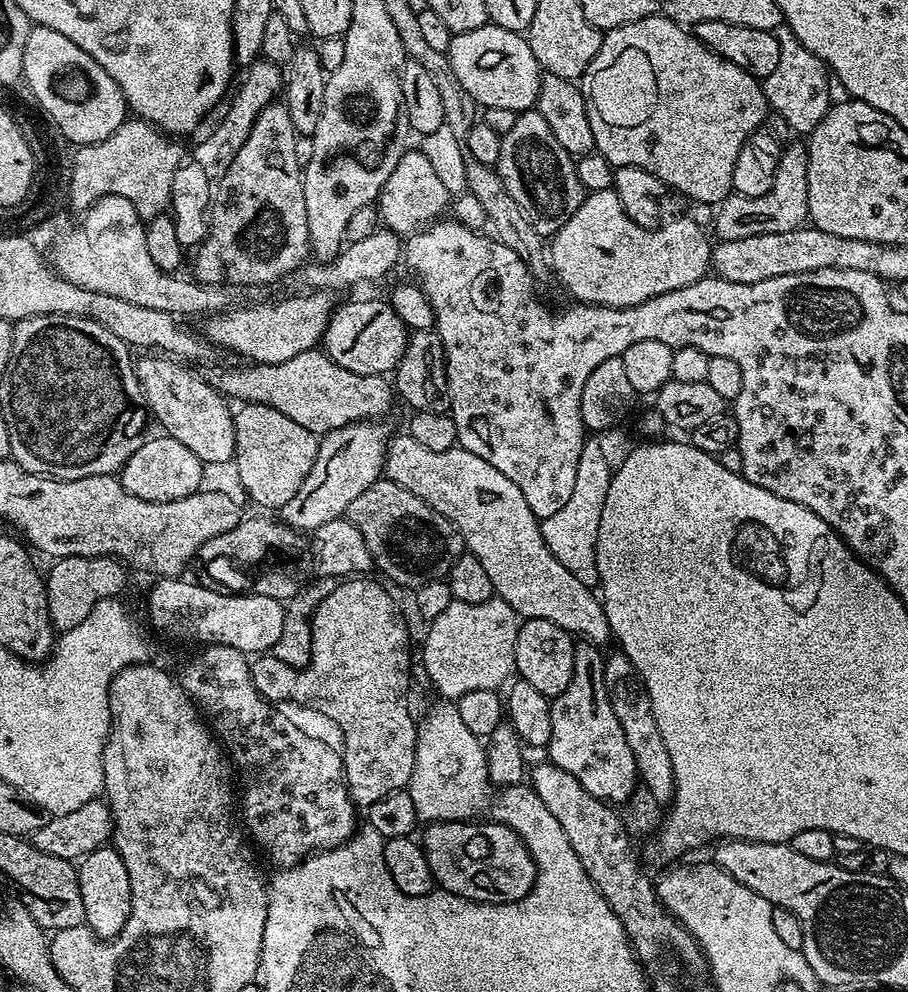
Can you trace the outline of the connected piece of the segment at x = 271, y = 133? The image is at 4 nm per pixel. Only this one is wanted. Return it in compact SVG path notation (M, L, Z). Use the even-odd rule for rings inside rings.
M282 102L268 104L254 122L250 138L242 142L242 150L234 154L230 170L226 170L214 189L208 234L195 249L196 257L192 260L192 272L200 279L197 281L201 285L237 284L240 288L264 288L267 284L286 279L296 267L299 269L309 259L304 177L301 157L300 160L296 157L296 141L298 135L290 122L287 106Z

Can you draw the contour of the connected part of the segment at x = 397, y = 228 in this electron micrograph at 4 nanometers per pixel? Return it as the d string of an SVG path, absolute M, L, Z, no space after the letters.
M413 150L397 159L386 186L380 189L378 216L387 231L405 234L414 231L423 220L434 219L447 204L449 207L450 193L442 186L438 173L430 167L424 152Z

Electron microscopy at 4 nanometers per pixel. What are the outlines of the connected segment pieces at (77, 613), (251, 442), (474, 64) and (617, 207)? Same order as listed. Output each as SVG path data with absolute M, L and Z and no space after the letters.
M62 556L46 572L48 589L48 613L57 633L74 630L99 600L119 597L124 588L125 565L115 558L89 558L86 556Z
M246 404L235 413L236 422L236 454L234 465L236 464L236 476L240 479L240 484L252 495L252 500L256 504L261 504L261 509L278 510L298 494L302 482L306 482L306 474L316 461L316 450L318 447L317 433L306 430L294 422L286 414L274 410L265 404Z
M489 22L478 30L455 33L446 55L454 74L458 74L458 82L466 86L477 105L502 106L502 110L514 110L517 114L535 105L542 69L521 33Z
M612 186L601 188L597 192L589 191L585 195L584 201L578 206L578 210L574 210L574 214L566 222L566 226L562 226L556 232L556 235L550 240L550 264L552 260L552 268L560 275L560 280L573 292L577 301L586 304L601 304L602 306L610 306L611 308L629 308L630 306L638 306L642 302L646 302L650 298L658 298L658 294L666 294L672 290L682 290L682 286L690 286L694 282L705 279L709 275L710 265L712 263L713 245L708 244L708 236L695 224L692 220L672 220L669 224L661 223L659 226L652 228L643 228L629 218L626 210L623 209L622 202Z

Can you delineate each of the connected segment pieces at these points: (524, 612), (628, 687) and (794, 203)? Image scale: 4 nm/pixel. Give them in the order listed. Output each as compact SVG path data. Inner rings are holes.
M407 434L393 435L388 445L388 456L384 459L383 475L398 486L410 490L410 494L418 494L438 514L442 514L460 531L464 537L467 551L482 562L486 575L490 577L492 591L514 609L517 617L524 620L545 620L562 626L562 630L571 632L575 637L589 640L597 646L604 646L610 640L608 619L604 613L601 597L593 589L586 587L546 546L542 538L540 520L530 510L526 498L522 498L522 490L502 474L502 470L494 470L486 458L478 458L478 454L470 454L462 447L451 448L445 452L426 450L426 446L418 446L414 438Z
M613 650L604 657L604 681L608 691L608 704L614 706L614 715L622 726L622 734L626 734L630 754L634 754L639 781L654 794L656 803L661 806L671 805L672 795L676 792L674 770L670 766L666 742L662 742L662 730L658 730L658 721L652 713L652 703L644 685L644 677L637 672L626 653Z
M792 142L780 153L774 186L758 198L730 195L715 205L716 232L720 240L754 238L754 234L782 234L805 227L808 220L808 149Z

